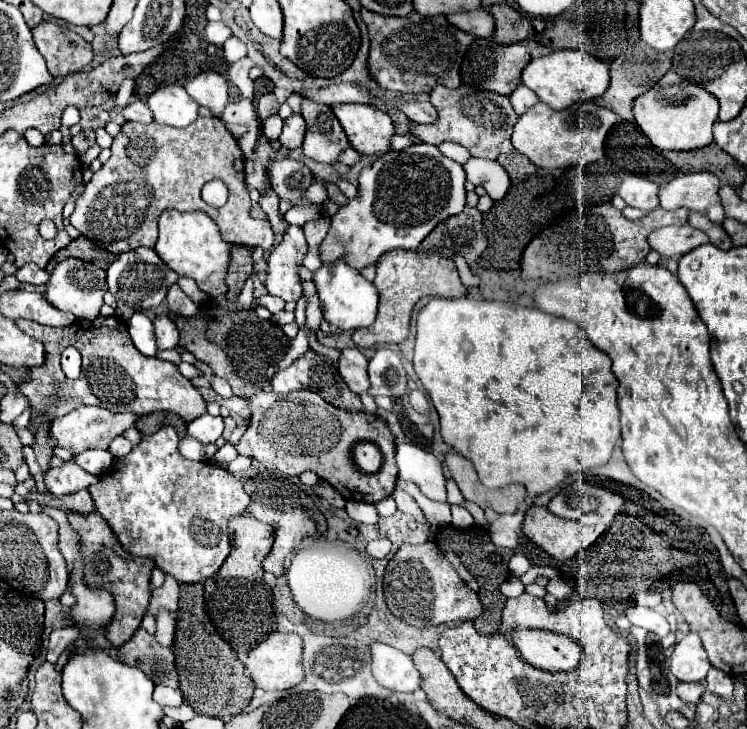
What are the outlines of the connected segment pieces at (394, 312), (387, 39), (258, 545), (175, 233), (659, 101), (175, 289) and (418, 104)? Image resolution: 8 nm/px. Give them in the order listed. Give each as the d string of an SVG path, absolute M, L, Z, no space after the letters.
M394 249L390 253L384 253L376 263L376 279L372 283L380 295L378 317L370 327L354 331L352 339L358 347L402 343L408 337L412 307L418 303L418 299L426 295L446 295L446 297L466 295L466 287L458 277L454 261L444 257L438 249L430 249L430 251Z
M362 9L362 21L370 35L368 71L382 89L396 93L430 93L434 85L460 87L460 63L474 35L450 25L446 17L422 17L412 11L408 17L382 17Z
M246 515L232 517L228 521L228 529L234 537L232 551L222 563L220 571L204 583L204 599L206 611L218 635L230 647L234 647L236 653L248 653L272 633L272 591L262 579L262 559L272 549L274 531L270 525L264 525L254 517Z
M176 209L162 211L158 225L160 225L160 237L154 249L160 255L160 259L178 275L194 279L196 285L208 297L214 299L222 295L228 289L224 283L224 277L230 263L230 245L220 237L218 225L202 211L182 213Z
M668 71L650 91L634 101L638 127L658 149L690 151L714 143L712 125L718 119L718 99L706 89L682 79L676 71Z
M172 285L168 289L168 307L172 309L174 315L184 315L184 317L192 317L198 313L198 305L190 301L190 297L178 287L178 285Z
M406 101L400 105L400 109L414 121L422 125L430 125L438 119L438 111L428 101Z

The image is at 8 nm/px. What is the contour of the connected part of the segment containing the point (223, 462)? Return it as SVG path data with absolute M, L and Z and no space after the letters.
M224 443L224 445L216 451L214 461L216 461L216 465L218 465L218 467L224 467L224 469L226 469L226 467L228 467L228 463L236 459L236 455L238 455L238 453L234 451L234 447L232 447L230 443Z

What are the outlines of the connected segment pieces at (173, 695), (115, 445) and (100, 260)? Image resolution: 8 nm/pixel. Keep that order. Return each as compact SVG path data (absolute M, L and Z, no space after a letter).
M158 685L154 689L154 701L160 703L162 707L180 707L182 705L182 695L180 695L180 689L172 689L172 687L166 687L166 685Z
M116 437L110 443L110 447L108 447L108 451L112 453L112 457L126 457L130 453L130 449L132 449L132 443L126 437Z
M78 237L76 241L72 241L68 247L64 247L62 251L58 251L58 253L50 259L50 263L48 263L48 273L56 267L56 263L60 263L60 261L64 261L64 259L68 259L68 257L78 257L78 259L82 259L82 261L96 263L96 265L100 265L102 269L108 269L108 265L116 259L116 255L100 249L100 247L94 245L90 239Z

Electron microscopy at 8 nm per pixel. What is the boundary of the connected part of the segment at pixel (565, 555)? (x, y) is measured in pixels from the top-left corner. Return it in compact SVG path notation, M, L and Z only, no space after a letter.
M532 505L526 511L522 531L550 557L566 561L572 559L576 553L587 550L602 535L604 527L586 527L580 521L566 521L552 515L546 507Z

